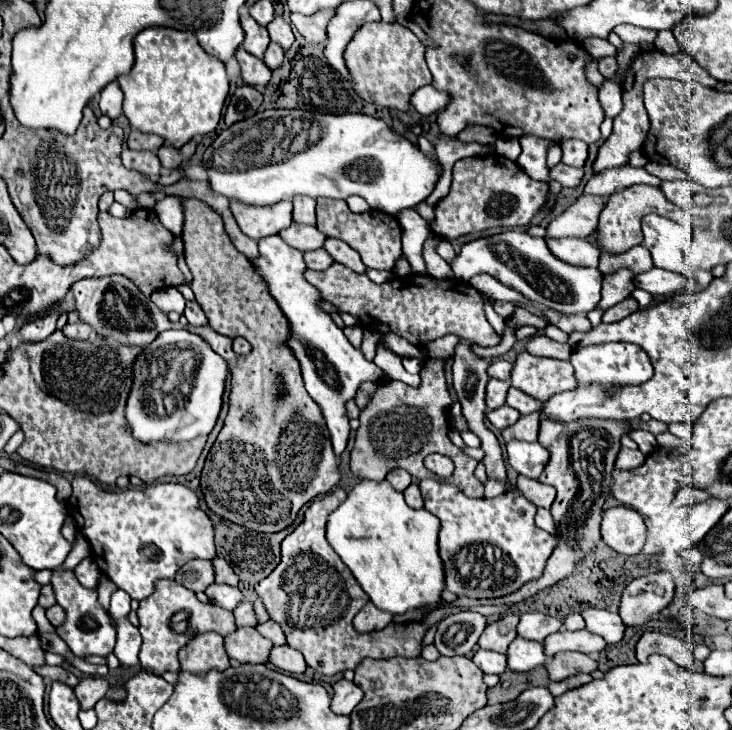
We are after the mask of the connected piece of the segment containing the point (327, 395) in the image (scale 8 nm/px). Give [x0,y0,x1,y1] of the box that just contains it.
[252,236,382,456]

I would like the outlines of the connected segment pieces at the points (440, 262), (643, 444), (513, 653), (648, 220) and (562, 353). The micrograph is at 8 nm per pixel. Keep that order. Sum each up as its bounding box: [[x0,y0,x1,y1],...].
[[424,236,454,278],[630,430,658,454],[508,638,546,672],[642,214,712,288],[527,335,572,360]]

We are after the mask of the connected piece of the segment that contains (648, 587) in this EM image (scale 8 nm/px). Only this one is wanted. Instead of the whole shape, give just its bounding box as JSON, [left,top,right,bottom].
[620,570,674,626]

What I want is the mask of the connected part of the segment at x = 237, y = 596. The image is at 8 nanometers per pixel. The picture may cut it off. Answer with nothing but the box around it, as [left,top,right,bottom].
[206,584,242,610]

